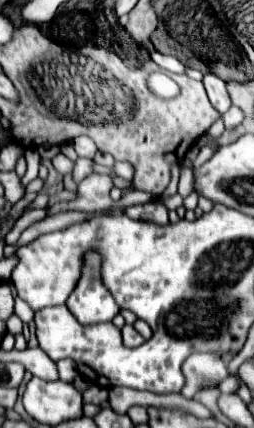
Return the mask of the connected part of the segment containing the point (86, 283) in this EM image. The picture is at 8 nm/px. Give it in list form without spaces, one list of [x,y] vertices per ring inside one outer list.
[[[91,248],[83,256],[83,272],[81,278],[67,300],[67,308],[81,324],[109,322],[115,314],[119,314],[119,306],[115,304],[113,294],[101,282],[101,254]]]

